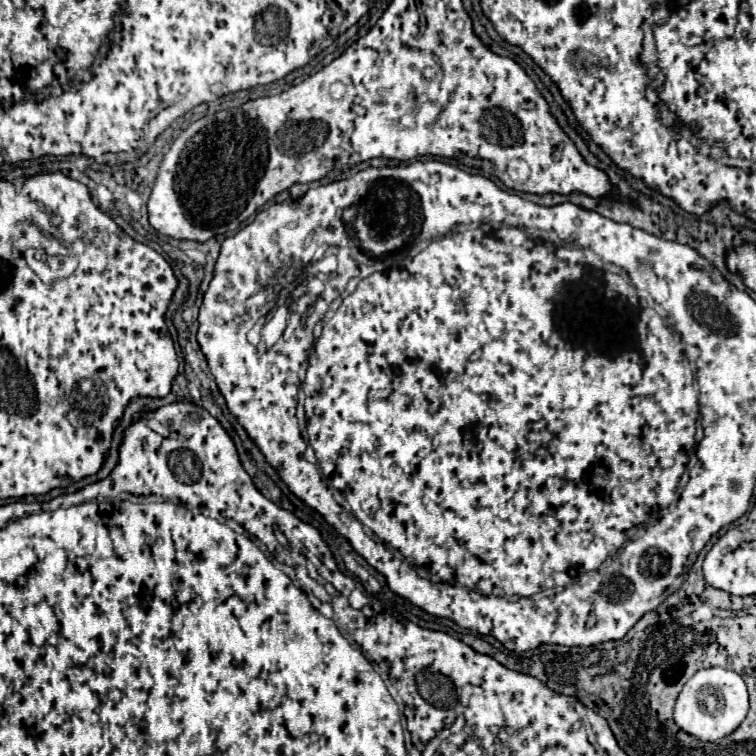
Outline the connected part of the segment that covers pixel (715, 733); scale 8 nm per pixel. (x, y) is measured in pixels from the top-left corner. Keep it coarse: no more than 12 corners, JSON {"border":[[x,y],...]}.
{"border":[[698,670],[674,708],[700,742],[732,734],[750,710],[746,682]]}

